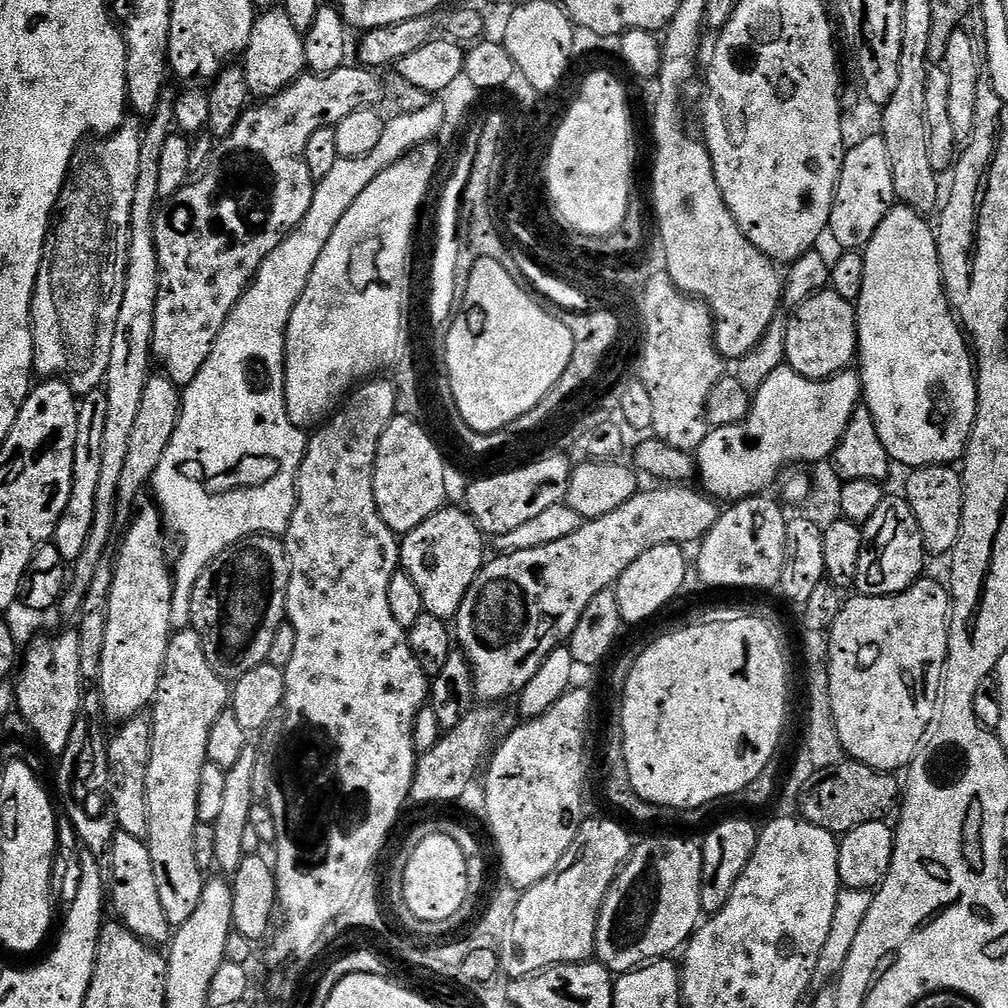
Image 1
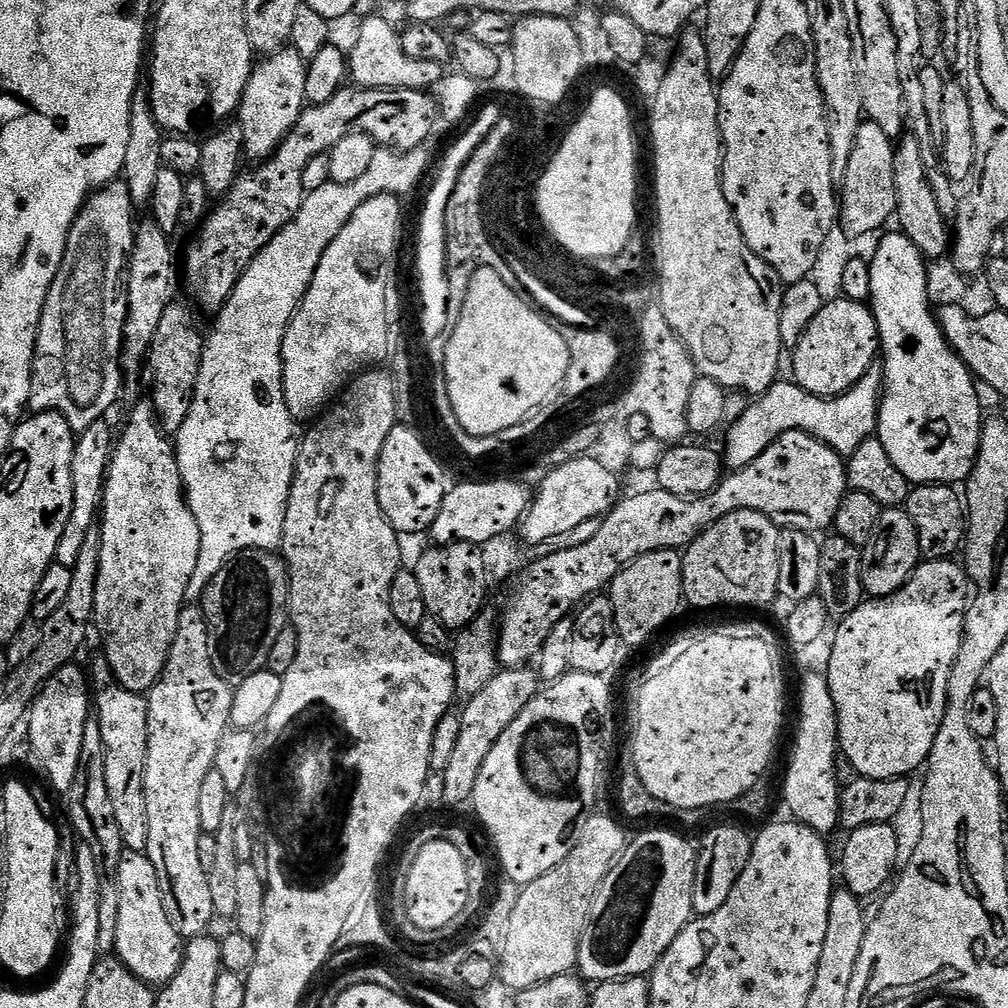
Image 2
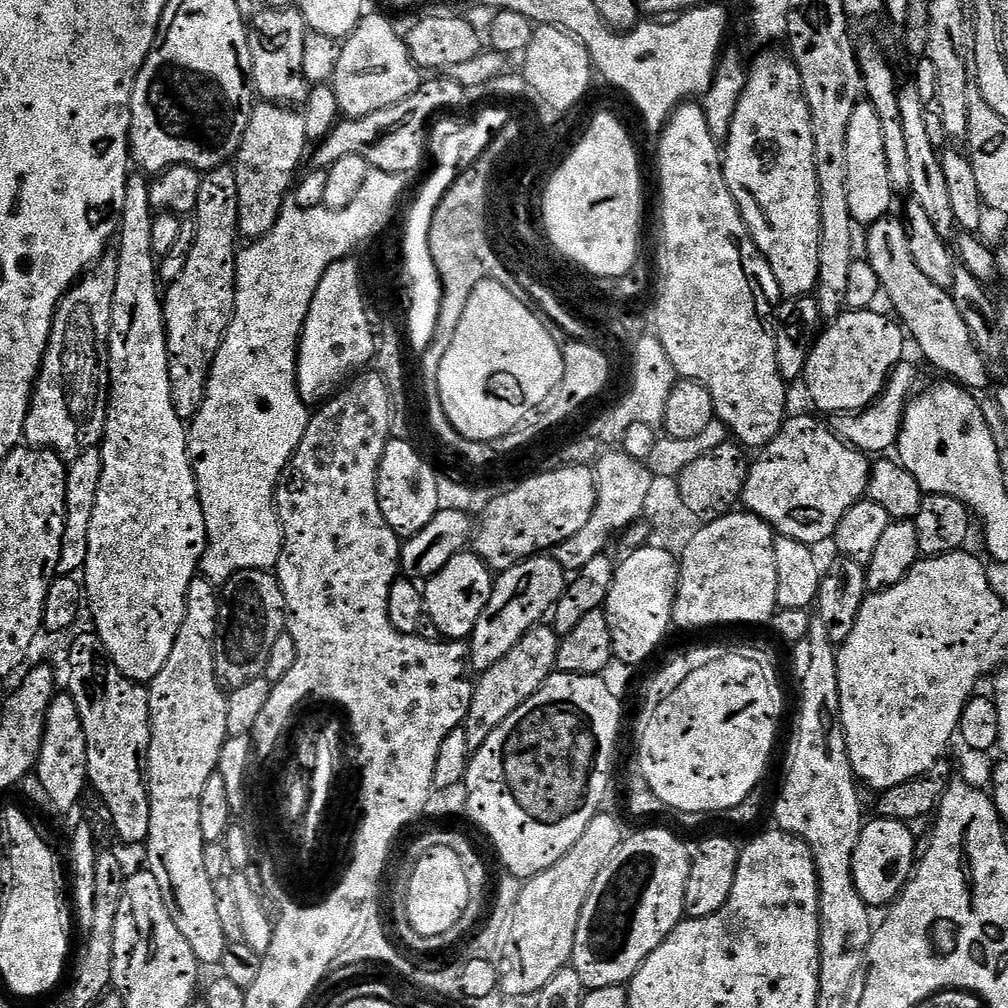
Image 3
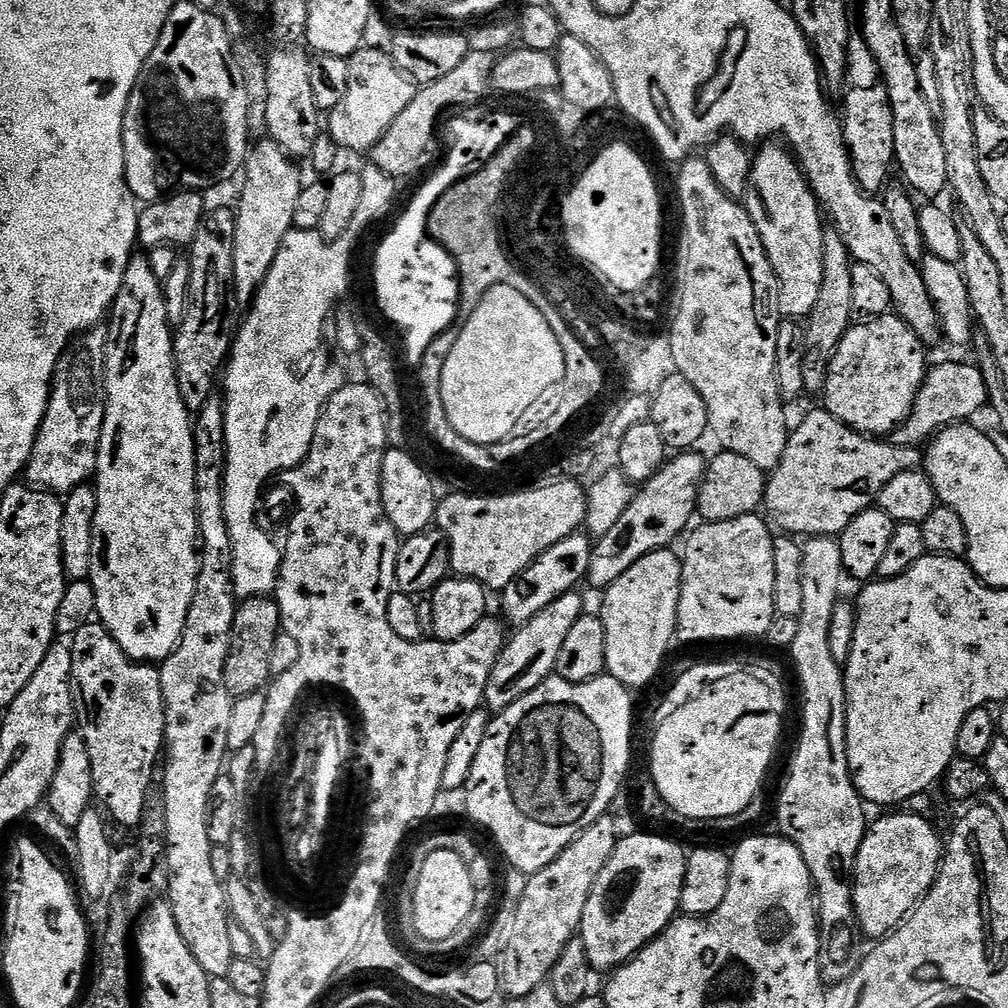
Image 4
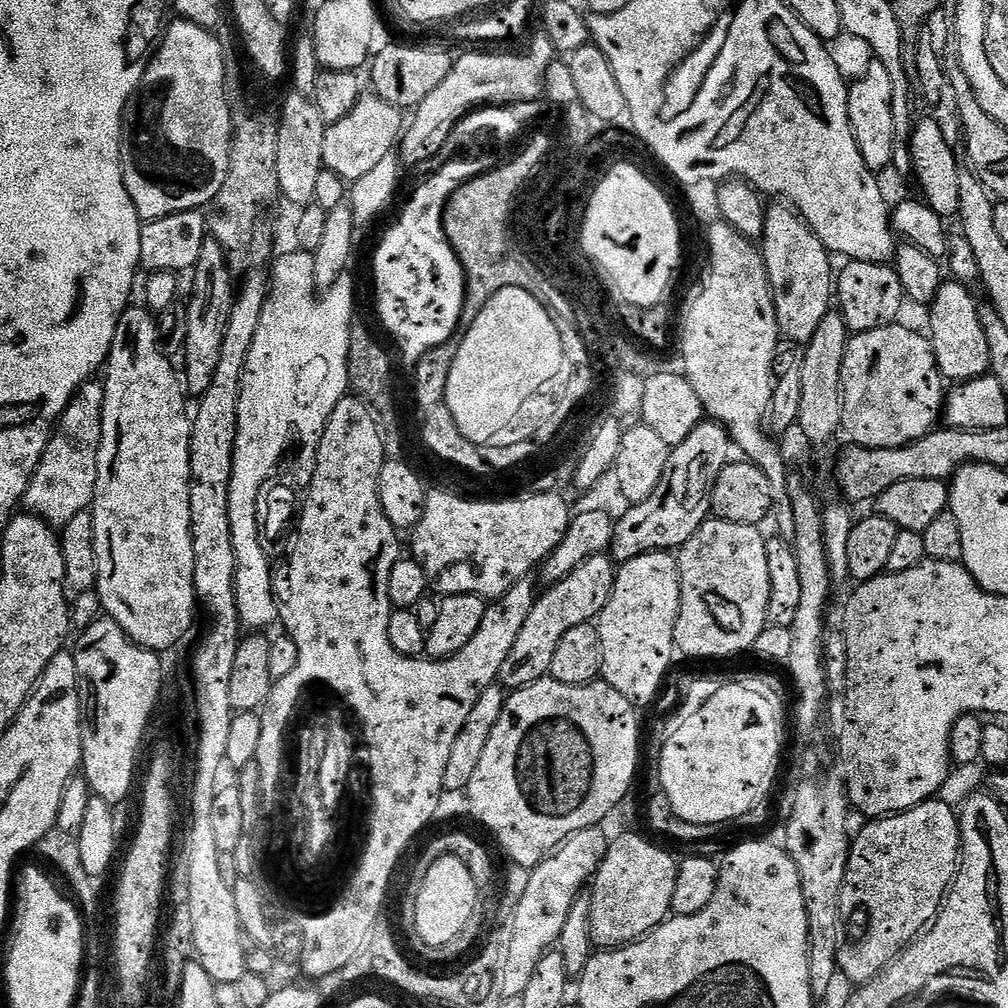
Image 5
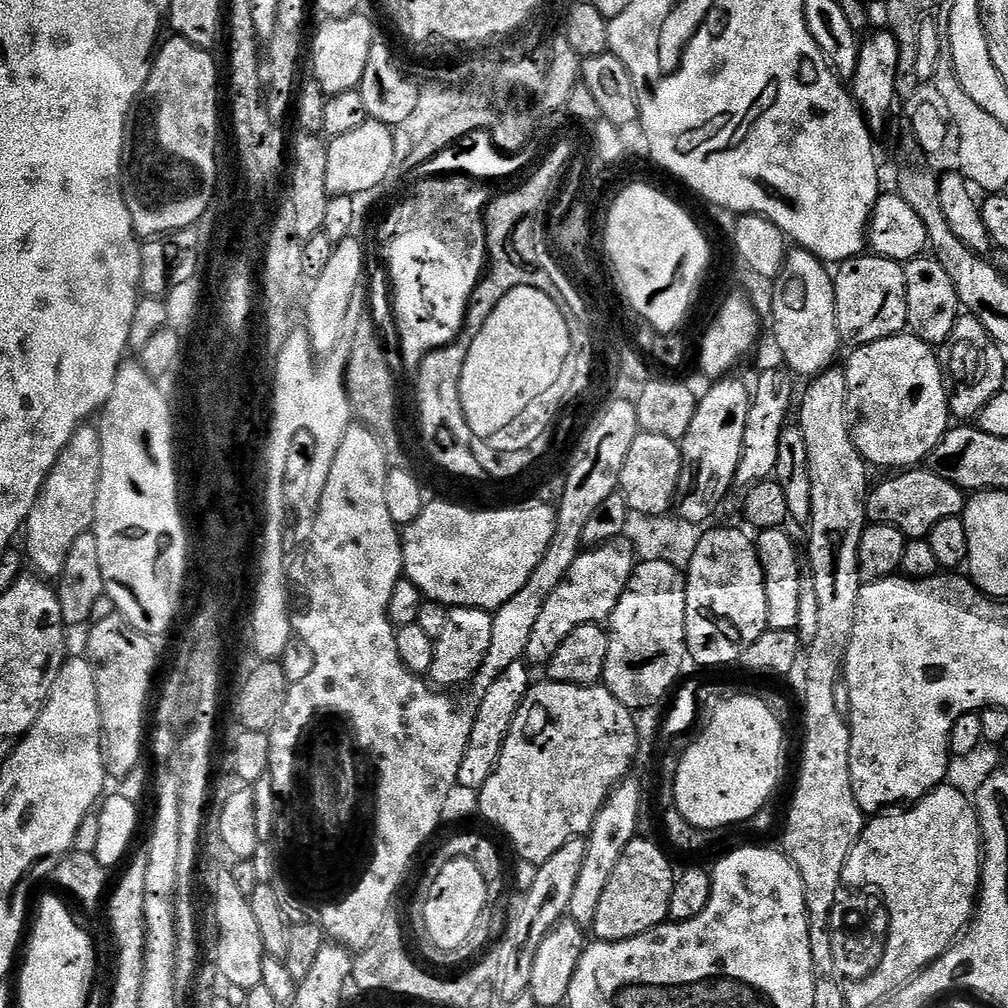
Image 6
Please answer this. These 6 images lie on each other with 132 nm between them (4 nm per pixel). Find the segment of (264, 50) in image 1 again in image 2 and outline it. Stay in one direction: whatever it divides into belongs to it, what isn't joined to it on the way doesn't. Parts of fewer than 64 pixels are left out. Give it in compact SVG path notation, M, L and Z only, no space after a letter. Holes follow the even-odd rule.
M290 46L265 55L255 65L246 82L240 103L238 122L244 135L244 154L252 162L263 162L273 156L280 143L292 133L306 107L306 74L308 65Z

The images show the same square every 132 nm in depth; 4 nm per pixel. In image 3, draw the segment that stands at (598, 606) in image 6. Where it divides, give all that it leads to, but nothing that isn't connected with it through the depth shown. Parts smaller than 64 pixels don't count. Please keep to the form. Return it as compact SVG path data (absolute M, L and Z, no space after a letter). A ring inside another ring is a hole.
M544 627L531 628L528 634L520 639L518 646L514 646L514 650L510 650L510 654L506 654L506 658L502 658L502 662L498 662L498 666L492 666L490 670L482 673L479 677L480 680L475 681L468 717L462 725L473 750L480 748L486 742L486 738L490 738L490 734L494 734L494 730L498 730L498 726L502 726L502 722L506 722L506 718L510 718L510 714L514 714L514 710L518 710L518 706L522 706L522 702L529 700L547 682L549 676L556 671L556 659L558 658L561 637L557 636L555 627Z

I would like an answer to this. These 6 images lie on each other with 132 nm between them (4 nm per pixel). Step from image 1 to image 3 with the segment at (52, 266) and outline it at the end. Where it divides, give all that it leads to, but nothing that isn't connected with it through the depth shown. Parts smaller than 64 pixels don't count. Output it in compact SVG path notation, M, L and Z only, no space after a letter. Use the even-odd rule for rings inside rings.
M108 254L96 261L94 267L87 274L80 277L60 299L60 305L56 307L54 314L54 322L52 323L52 333L48 339L48 349L44 355L44 360L40 363L40 374L36 378L36 386L32 393L32 404L28 407L28 417L24 423L24 439L23 443L30 448L43 448L49 452L57 452L57 454L65 460L71 462L77 460L82 454L86 454L86 450L97 447L104 439L104 427L108 421L108 398L112 386L112 375L108 369L108 343L110 342L110 334L112 333L112 311L114 310L114 290L116 286L116 275L120 261L115 255Z

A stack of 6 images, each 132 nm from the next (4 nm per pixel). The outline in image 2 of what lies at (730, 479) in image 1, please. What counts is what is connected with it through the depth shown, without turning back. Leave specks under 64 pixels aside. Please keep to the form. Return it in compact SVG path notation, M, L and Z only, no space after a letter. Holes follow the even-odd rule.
M877 362L858 378L858 382L848 392L840 396L815 396L797 383L777 382L764 395L755 397L748 409L727 429L722 456L729 469L745 468L762 450L766 450L779 436L790 430L801 428L806 434L826 442L842 457L850 457L862 442L873 439L878 432L880 418L880 397L884 365Z

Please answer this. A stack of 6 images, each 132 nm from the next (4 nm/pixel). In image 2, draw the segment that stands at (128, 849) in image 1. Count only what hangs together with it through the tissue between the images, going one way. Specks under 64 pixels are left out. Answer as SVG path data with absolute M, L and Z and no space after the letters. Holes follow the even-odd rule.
M125 850L115 874L118 886L118 930L115 955L142 982L153 986L169 984L184 961L185 941L174 930L162 902L158 870L147 854Z

